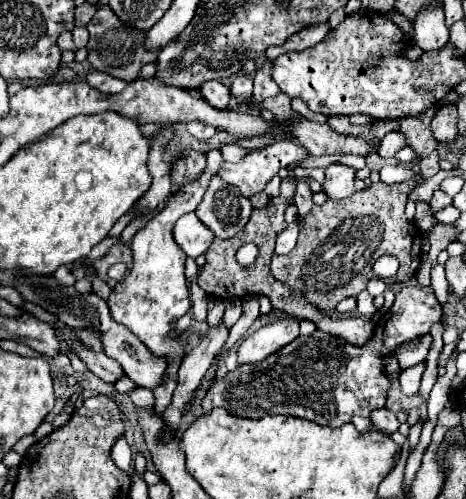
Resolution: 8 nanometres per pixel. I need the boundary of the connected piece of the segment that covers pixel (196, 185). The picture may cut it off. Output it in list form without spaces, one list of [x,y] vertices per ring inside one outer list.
[[[218,149],[206,153],[208,161],[206,161],[206,169],[202,173],[202,177],[198,181],[194,181],[192,185],[184,185],[180,193],[172,195],[168,199],[168,205],[162,213],[158,213],[144,229],[140,229],[134,239],[132,239],[132,251],[134,251],[134,265],[130,269],[130,273],[112,289],[112,295],[108,297],[108,307],[110,307],[110,315],[112,319],[116,319],[116,323],[126,325],[146,347],[152,355],[156,357],[164,357],[168,363],[168,369],[164,373],[162,383],[154,389],[154,409],[158,413],[162,413],[170,401],[172,401],[172,393],[176,389],[176,379],[178,379],[178,367],[182,363],[182,357],[186,355],[186,341],[182,341],[180,335],[170,337],[174,333],[174,323],[186,315],[190,311],[190,291],[188,291],[188,283],[186,283],[186,275],[184,275],[184,263],[186,263],[186,255],[184,251],[176,245],[174,237],[172,237],[172,227],[178,221],[178,217],[182,217],[184,213],[190,213],[198,207],[198,203],[202,201],[202,195],[208,187],[208,181],[212,179],[212,175],[216,175],[216,171],[220,169],[222,153]]]

